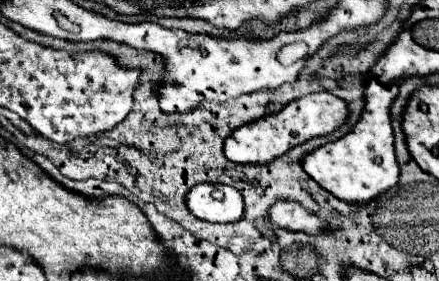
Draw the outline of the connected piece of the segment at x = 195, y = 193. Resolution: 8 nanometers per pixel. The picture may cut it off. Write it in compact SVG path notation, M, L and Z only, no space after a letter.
M207 183L195 185L187 193L187 207L195 217L211 223L237 223L245 209L237 189L227 185L211 187Z

